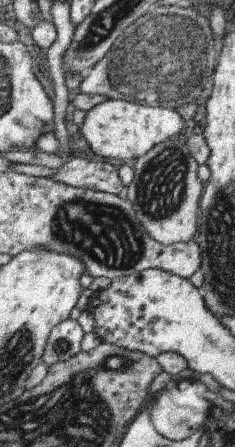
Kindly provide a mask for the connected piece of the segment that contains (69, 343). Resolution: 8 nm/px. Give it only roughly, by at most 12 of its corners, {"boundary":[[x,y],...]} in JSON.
{"boundary":[[71,318],[48,337],[41,362],[50,368],[78,354],[83,328]]}

